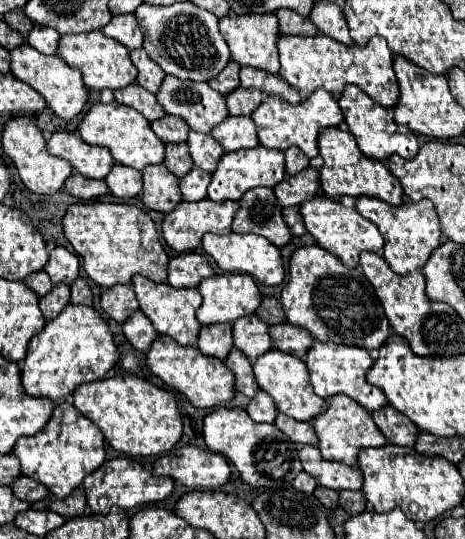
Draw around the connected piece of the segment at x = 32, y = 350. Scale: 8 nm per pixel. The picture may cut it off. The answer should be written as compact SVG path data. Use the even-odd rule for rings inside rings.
M68 304L28 342L28 352L22 362L22 386L30 396L48 398L58 404L64 402L82 382L104 378L116 360L118 352L110 328L100 314L90 306Z

